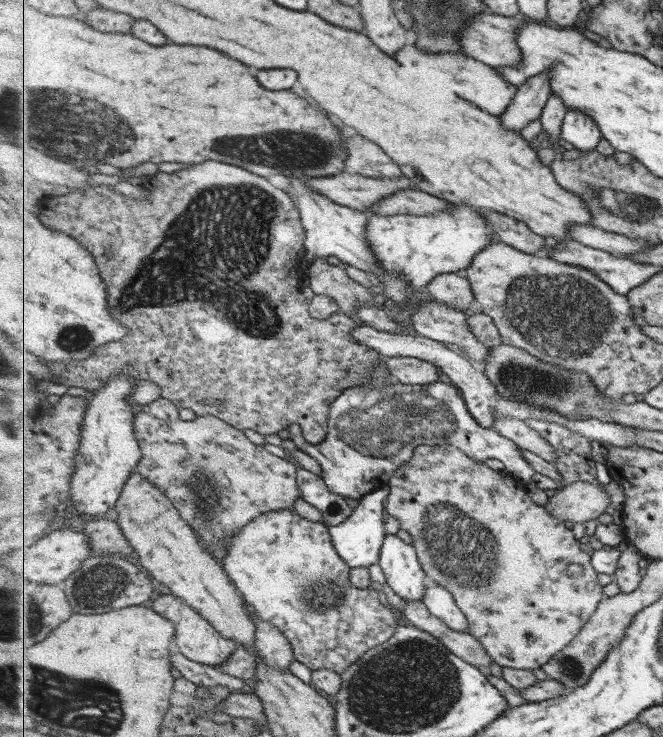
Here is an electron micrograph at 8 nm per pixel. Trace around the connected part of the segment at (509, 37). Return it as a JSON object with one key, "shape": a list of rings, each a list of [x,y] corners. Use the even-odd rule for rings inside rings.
{"shape":[[[494,13],[479,14],[469,21],[469,26],[460,32],[460,44],[464,54],[492,67],[518,67],[522,61],[522,50],[516,36],[521,28],[519,22]]]}

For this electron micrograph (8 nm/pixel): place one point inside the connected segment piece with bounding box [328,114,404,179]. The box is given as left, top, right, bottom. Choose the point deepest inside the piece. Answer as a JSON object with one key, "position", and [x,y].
{"position":[367,158]}

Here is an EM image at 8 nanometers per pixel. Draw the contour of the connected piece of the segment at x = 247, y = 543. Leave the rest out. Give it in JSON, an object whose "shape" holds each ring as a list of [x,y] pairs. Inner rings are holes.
{"shape":[[[291,509],[269,511],[254,518],[232,538],[232,548],[225,554],[223,567],[236,582],[237,588],[247,599],[258,617],[281,629],[290,640],[299,662],[311,671],[329,669],[343,673],[368,650],[387,642],[395,633],[402,617],[383,606],[379,591],[364,590],[352,583],[352,567],[337,552],[332,534],[323,520],[312,522]]]}

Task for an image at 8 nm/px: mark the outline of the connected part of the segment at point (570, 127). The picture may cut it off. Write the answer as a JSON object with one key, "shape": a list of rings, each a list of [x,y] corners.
{"shape":[[[576,108],[568,109],[562,126],[562,137],[566,140],[567,145],[585,152],[595,150],[601,138],[604,138],[595,120]]]}

